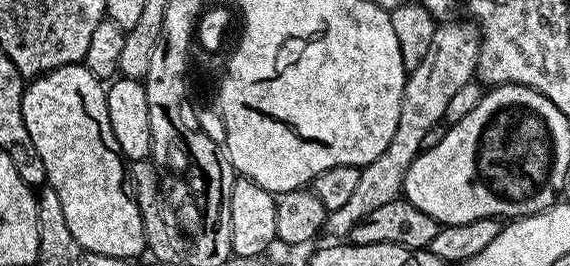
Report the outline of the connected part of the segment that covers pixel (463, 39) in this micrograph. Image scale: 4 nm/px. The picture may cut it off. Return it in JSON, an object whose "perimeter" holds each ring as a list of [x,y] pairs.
{"perimeter":[[[449,20],[438,25],[435,36],[431,36],[431,48],[419,68],[408,71],[403,88],[403,104],[399,108],[399,128],[395,128],[395,136],[391,136],[391,144],[383,152],[383,156],[375,156],[370,166],[361,167],[359,185],[343,208],[328,211],[328,233],[347,236],[367,212],[375,212],[383,204],[391,204],[391,200],[402,197],[407,168],[421,153],[422,137],[430,129],[444,119],[447,104],[451,104],[451,96],[463,88],[463,84],[474,81],[477,72],[477,57],[481,51],[481,35],[478,27],[469,20]]]}

